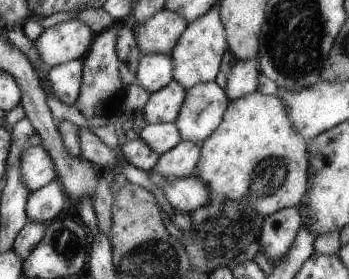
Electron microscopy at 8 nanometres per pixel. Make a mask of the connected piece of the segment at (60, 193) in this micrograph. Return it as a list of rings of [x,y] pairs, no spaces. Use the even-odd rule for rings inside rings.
[[[57,179],[31,192],[26,204],[26,214],[30,222],[54,221],[66,206],[66,191]]]

